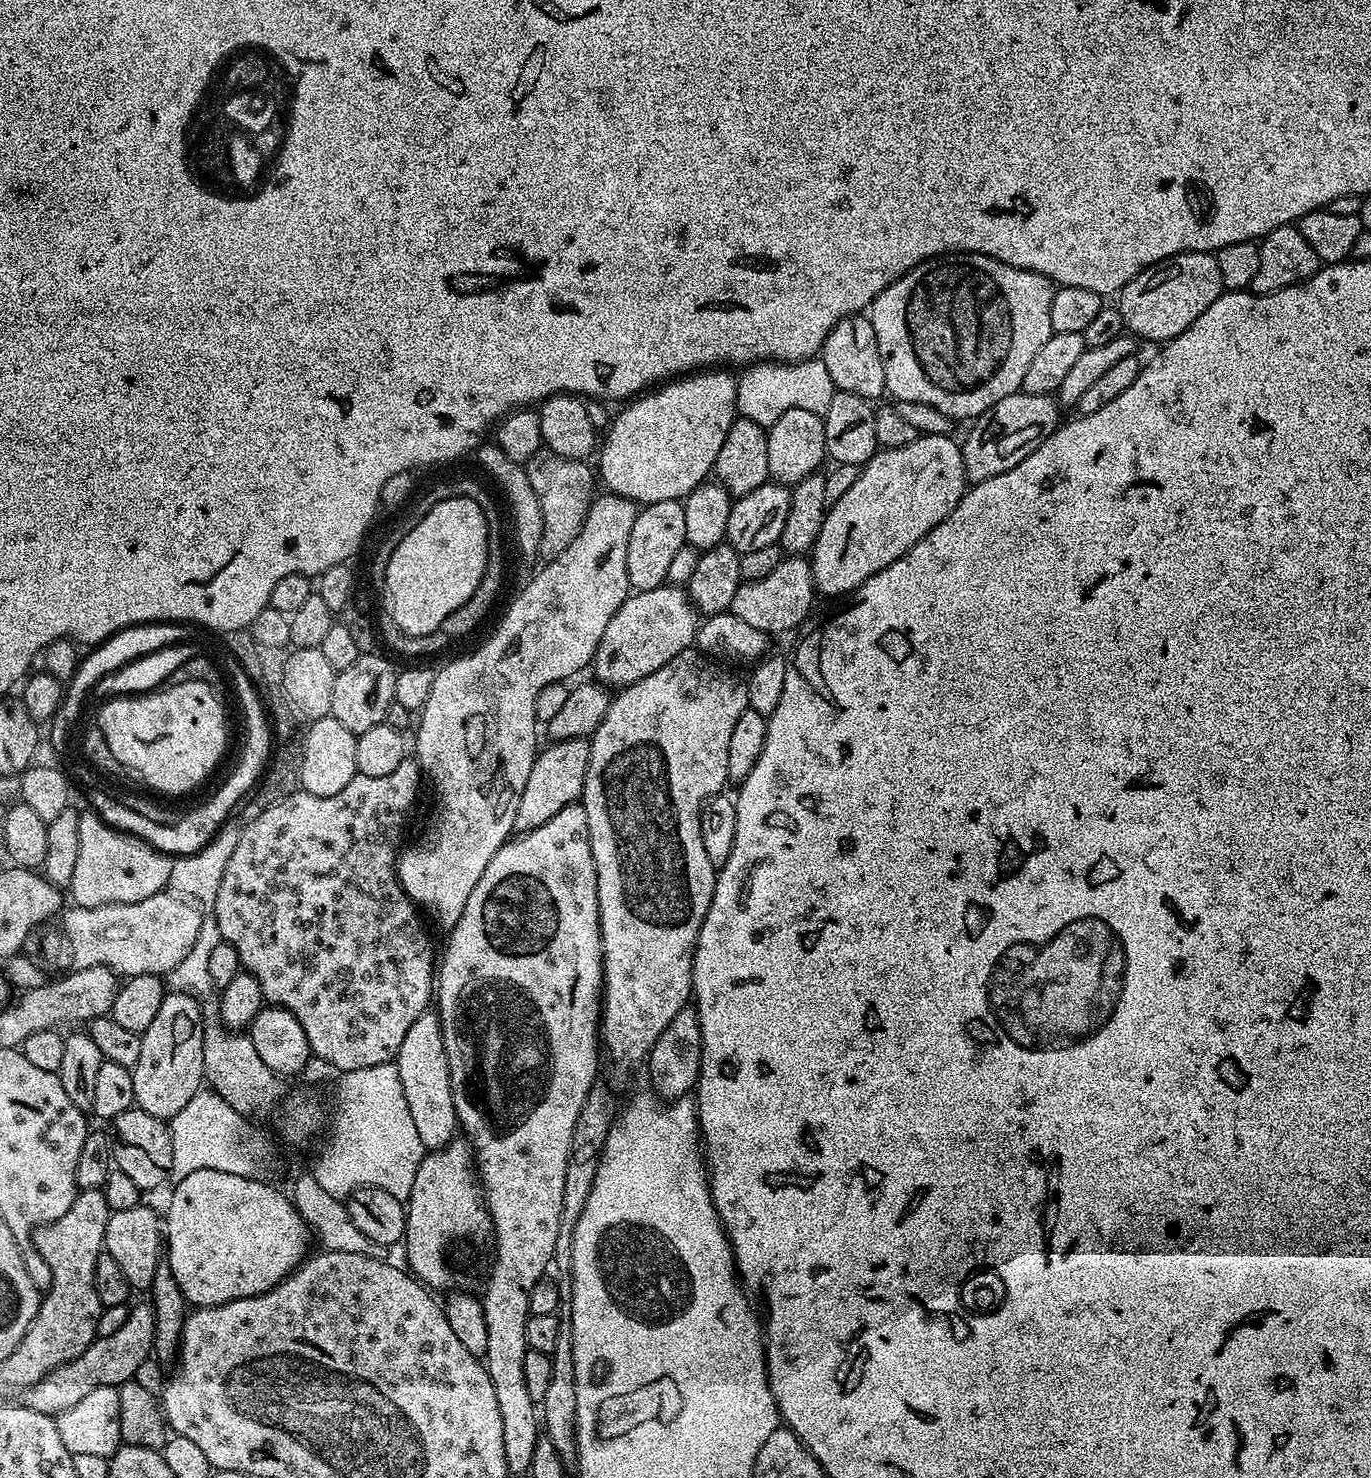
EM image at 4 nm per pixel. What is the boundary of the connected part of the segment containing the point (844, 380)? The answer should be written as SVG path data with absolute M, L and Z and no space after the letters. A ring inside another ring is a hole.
M853 314L842 318L824 340L822 359L826 371L838 392L858 394L858 398L876 402L886 392L886 370L882 370L882 354L878 350L878 338L874 334L871 319L864 314Z

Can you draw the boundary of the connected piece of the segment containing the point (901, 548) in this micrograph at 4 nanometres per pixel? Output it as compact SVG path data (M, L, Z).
M917 435L910 446L885 448L868 459L858 482L824 513L822 530L810 553L817 593L850 594L866 578L902 558L958 502L966 491L961 445L952 436Z

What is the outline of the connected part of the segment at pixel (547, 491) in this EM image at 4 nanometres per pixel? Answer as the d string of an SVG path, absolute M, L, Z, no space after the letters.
M547 450L536 452L526 462L530 486L534 486L534 494L538 494L538 502L542 502L542 542L539 546L545 557L556 556L582 530L588 509L593 503L592 482L596 480L591 463L582 460L562 458L562 454L554 454Z

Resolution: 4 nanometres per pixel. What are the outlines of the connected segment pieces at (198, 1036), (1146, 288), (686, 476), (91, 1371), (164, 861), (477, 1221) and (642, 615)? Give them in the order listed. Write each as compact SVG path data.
M169 991L164 997L162 1007L154 1022L145 1030L140 1038L140 1049L136 1055L136 1065L131 1068L134 1078L135 1107L146 1110L146 1114L154 1114L154 1118L171 1121L172 1117L202 1090L206 1077L204 1074L204 1018L205 1013L201 1001L187 992Z
M1183 252L1171 256L1169 260L1151 264L1149 268L1143 268L1125 288L1120 289L1118 307L1125 329L1135 336L1137 341L1153 340L1156 346L1160 346L1182 334L1182 330L1186 330L1186 326L1190 326L1190 322L1194 322L1194 318L1198 318L1198 314L1202 314L1202 310L1206 310L1206 306L1210 306L1210 302L1214 302L1223 291L1225 286L1222 274L1218 274L1215 255L1207 252Z
M697 370L691 374L685 374L679 378L673 378L657 387L655 390L645 391L643 394L635 397L631 402L625 403L620 413L611 417L610 423L603 433L602 443L598 448L598 457L600 456L600 468L598 464L599 479L604 479L604 484L608 487L609 493L617 496L625 496L627 500L635 500L637 505L643 506L653 504L654 502L666 502L667 500L683 501L698 485L705 483L713 471L718 450L722 450L722 442L726 442L726 434L730 426L738 419L736 410L736 382L737 377L731 376L728 370Z
M144 1302L131 1309L127 1322L118 1326L114 1334L93 1340L92 1345L81 1356L55 1368L49 1376L32 1385L30 1407L55 1417L70 1410L74 1402L82 1402L82 1398L86 1398L90 1390L98 1390L98 1386L121 1386L131 1381L142 1362L146 1362L153 1355L155 1343L156 1315L151 1303Z
M95 810L80 812L78 822L78 862L74 866L74 878L70 885L70 900L77 908L97 908L111 904L129 904L142 902L142 898L154 898L154 894L165 891L172 879L173 857L167 852L151 848L144 840L128 832L112 828Z
M453 1142L425 1155L423 1162L418 1166L418 1174L414 1174L414 1186L406 1201L406 1215L408 1221L404 1227L402 1249L404 1248L405 1254L408 1255L407 1267L411 1275L429 1289L451 1289L455 1285L452 1283L455 1282L456 1276L466 1275L475 1266L476 1259L487 1248L489 1251L494 1240L492 1219L488 1216L487 1207L482 1203L482 1196L478 1191L474 1160L467 1143Z
M665 582L654 590L633 591L624 599L622 606L618 606L614 618L610 618L610 626L606 626L606 634L602 634L594 661L595 679L619 690L646 678L646 674L654 674L654 670L666 666L670 658L695 645L696 616L697 609L683 587Z

